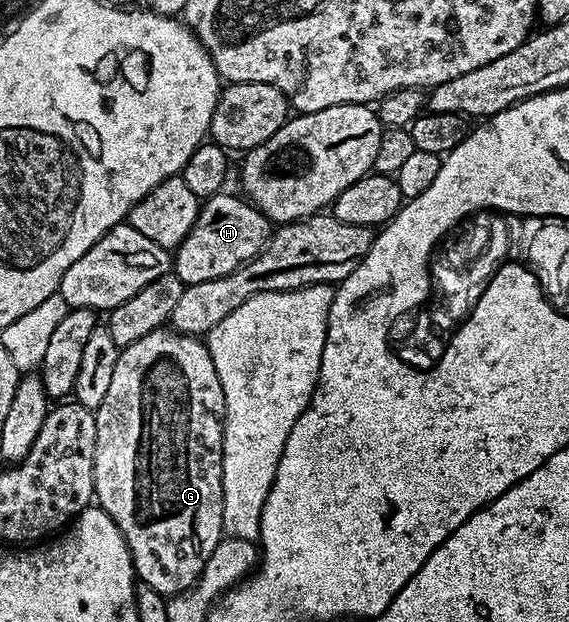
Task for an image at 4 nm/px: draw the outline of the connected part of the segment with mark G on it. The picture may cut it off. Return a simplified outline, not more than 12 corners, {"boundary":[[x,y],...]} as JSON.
{"boundary":[[207,345],[123,347],[94,498],[171,596],[225,537]]}

